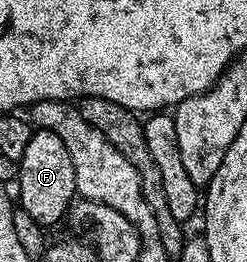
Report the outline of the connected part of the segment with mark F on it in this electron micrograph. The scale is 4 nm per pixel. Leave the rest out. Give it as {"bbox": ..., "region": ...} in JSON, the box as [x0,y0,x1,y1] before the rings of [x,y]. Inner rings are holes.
{"bbox":[19,129,77,225],"region":[[[47,129],[34,130],[31,141],[27,141],[27,150],[24,151],[19,164],[19,184],[20,183],[20,210],[29,214],[37,224],[48,225],[47,223],[55,223],[61,217],[62,219],[64,218],[71,200],[77,195],[75,165],[71,165],[71,153],[67,153],[67,145],[63,145],[63,141],[59,141],[59,137],[55,137],[55,133],[51,133]]]}

